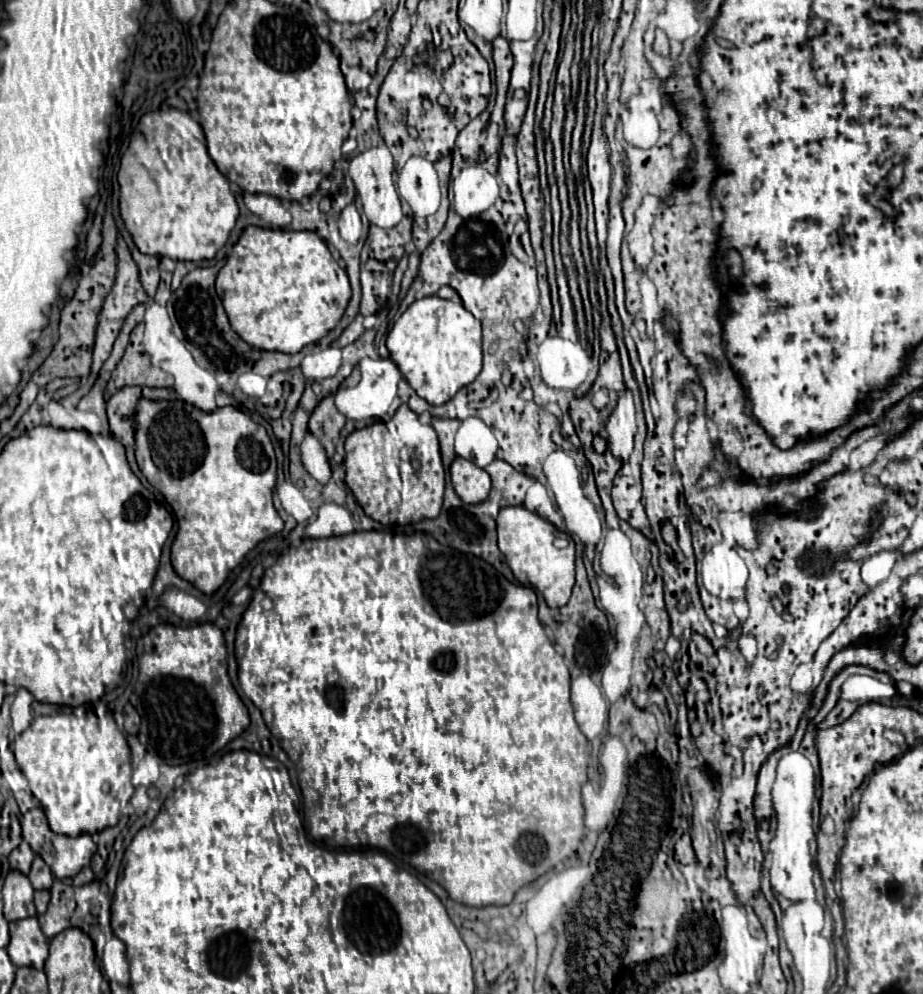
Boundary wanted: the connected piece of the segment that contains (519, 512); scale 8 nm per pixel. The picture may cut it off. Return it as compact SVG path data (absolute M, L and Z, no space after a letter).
M509 506L501 508L497 516L497 544L499 550L505 554L513 576L523 586L527 578L529 586L545 596L549 608L563 608L567 604L576 575L576 548L568 534L559 531L541 516L529 512L525 506Z

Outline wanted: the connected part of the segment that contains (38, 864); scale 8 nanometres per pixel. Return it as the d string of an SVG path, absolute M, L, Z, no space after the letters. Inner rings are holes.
M35 856L29 872L29 880L35 890L49 890L53 886L53 874L49 872L49 866L41 860L41 856Z

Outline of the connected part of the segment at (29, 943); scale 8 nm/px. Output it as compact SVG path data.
M35 916L9 922L11 942L7 946L9 958L15 966L29 966L41 970L49 956L47 938L41 932L41 924Z

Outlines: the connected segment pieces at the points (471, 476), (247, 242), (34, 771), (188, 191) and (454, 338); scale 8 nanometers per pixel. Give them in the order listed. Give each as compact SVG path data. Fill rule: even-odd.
M455 458L451 464L451 482L461 500L465 504L479 504L489 496L491 478L485 470L477 468L471 460Z
M247 226L233 246L231 256L217 274L217 294L225 306L231 328L249 344L259 350L275 350L297 354L303 346L317 342L341 320L351 298L347 272L335 262L327 244L315 232L293 230L267 230Z
M34 701L32 708L35 720L15 738L15 758L45 810L49 828L57 834L79 836L115 826L121 807L130 803L135 788L131 784L131 750L113 716L108 713L101 723L89 703L63 712L55 710L55 705Z
M169 108L165 112L145 114L131 138L131 144L121 158L117 180L121 186L121 216L135 246L143 254L165 256L171 260L211 260L227 242L239 216L239 206L229 180L217 170L215 162L207 154L199 122L195 122L187 112Z
M427 296L415 300L393 324L387 348L411 388L429 404L441 406L481 372L481 322L463 304Z

